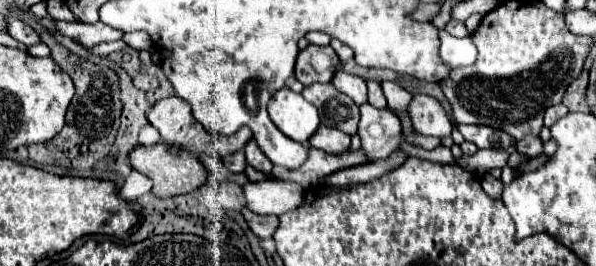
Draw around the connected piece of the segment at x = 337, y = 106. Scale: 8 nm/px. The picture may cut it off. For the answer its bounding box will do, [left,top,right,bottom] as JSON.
[301,83,359,135]

